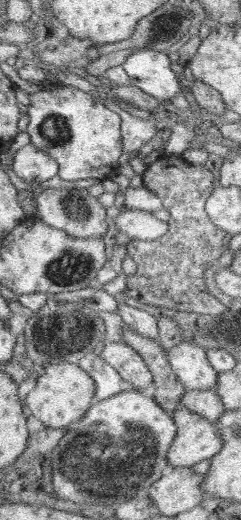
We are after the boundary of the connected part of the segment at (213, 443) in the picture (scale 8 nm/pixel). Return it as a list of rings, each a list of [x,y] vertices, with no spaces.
[[[182,402],[172,415],[178,430],[167,452],[168,464],[173,467],[192,467],[202,460],[212,458],[222,448],[223,440],[216,424],[217,420],[210,420],[195,413]]]

